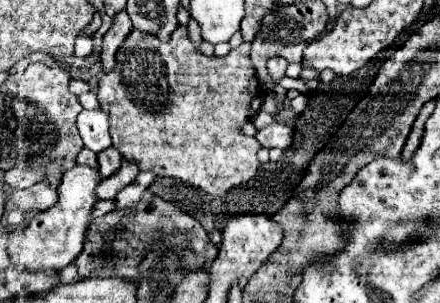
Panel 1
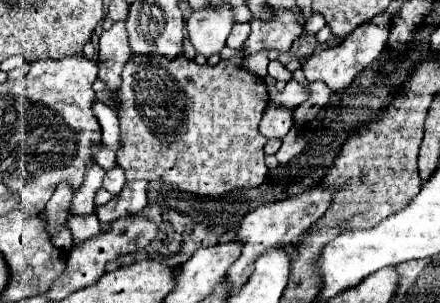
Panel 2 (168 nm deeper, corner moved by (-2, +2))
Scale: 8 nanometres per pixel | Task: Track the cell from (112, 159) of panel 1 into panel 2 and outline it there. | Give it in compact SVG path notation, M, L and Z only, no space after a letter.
M115 164L111 170L105 172L105 178L103 178L103 188L105 190L117 194L117 192L121 192L123 184L125 184L125 174L123 174L123 168L119 164Z

